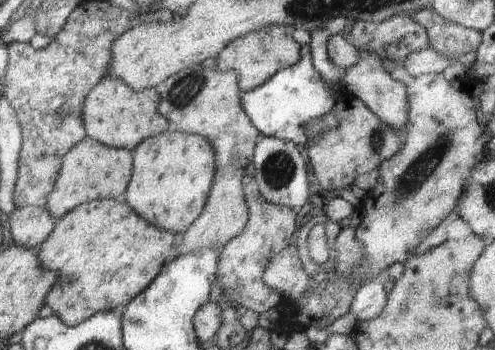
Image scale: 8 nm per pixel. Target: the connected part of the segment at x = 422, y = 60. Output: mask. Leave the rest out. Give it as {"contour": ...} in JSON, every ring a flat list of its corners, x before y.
{"contour":[[430,47,404,55,403,66,412,77,418,77,429,73,441,73,445,67,453,64,463,64,469,68,475,62,475,56,476,52,467,52,459,58,449,58]]}

